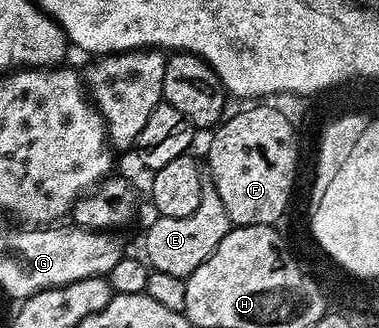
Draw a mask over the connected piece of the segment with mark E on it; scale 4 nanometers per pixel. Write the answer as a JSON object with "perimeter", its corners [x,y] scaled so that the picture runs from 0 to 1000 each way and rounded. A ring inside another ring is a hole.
{"perimeter":[[[551,543],[533,552],[533,588],[528,591],[528,628],[517,628],[517,643],[496,652],[496,665],[443,665],[441,659],[417,659],[396,683],[396,698],[385,707],[385,771],[380,790],[404,826],[430,829],[433,835],[464,835],[464,848],[488,854],[580,750],[580,738],[607,710],[607,668],[602,640],[591,640],[591,616],[580,616],[580,591],[570,591],[565,561]]]}

